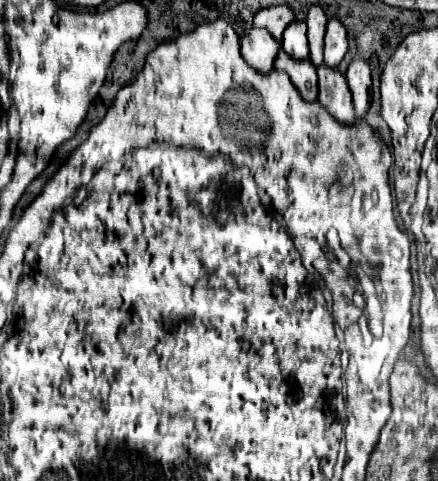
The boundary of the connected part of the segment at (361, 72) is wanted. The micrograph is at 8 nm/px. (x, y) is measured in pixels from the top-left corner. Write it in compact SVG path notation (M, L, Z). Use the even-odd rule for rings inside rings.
M354 58L352 64L348 66L346 78L348 78L348 86L350 86L352 96L354 96L356 118L364 118L364 114L370 108L370 86L372 86L368 62L362 58Z

